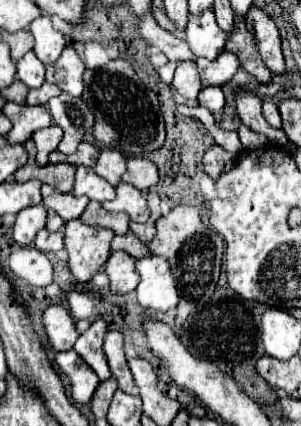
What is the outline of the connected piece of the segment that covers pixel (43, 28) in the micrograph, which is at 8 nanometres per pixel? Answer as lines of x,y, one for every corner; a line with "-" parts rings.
40,16
28,26
28,32
34,36
34,54
44,62
52,64
58,60
60,52
66,46
64,36
52,28
52,22
48,16

